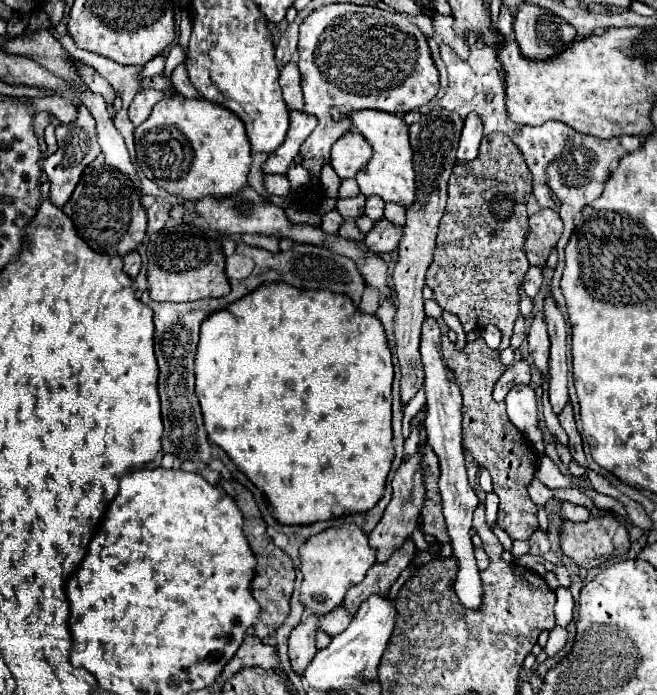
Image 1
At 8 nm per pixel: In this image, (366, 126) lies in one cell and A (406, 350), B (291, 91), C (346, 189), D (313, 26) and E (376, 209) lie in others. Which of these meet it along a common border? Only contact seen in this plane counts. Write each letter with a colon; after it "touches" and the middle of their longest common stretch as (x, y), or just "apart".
A: touches (413, 167)
B: apart
C: touches (357, 185)
D: touches (373, 109)
E: touches (377, 195)

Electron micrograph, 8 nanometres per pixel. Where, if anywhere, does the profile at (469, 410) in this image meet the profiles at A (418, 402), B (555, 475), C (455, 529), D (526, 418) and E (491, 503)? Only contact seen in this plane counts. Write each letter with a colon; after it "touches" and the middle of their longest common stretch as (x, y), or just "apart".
A: apart
B: touches (536, 465)
C: touches (457, 387)
D: touches (519, 430)
E: touches (498, 505)

